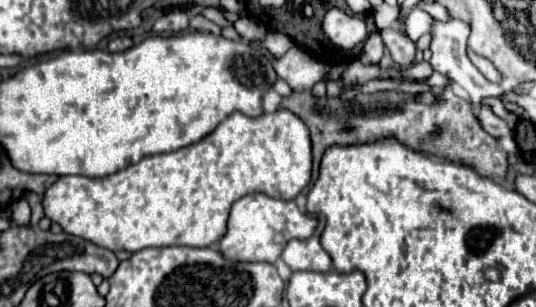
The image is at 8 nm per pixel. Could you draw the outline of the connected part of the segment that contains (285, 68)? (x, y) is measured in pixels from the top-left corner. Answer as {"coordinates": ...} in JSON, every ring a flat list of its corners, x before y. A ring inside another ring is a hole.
{"coordinates":[[293,45,281,59,275,61,275,71,289,83,293,91,307,91,315,83,325,81,325,77,331,73,331,67,317,61,305,49]]}

